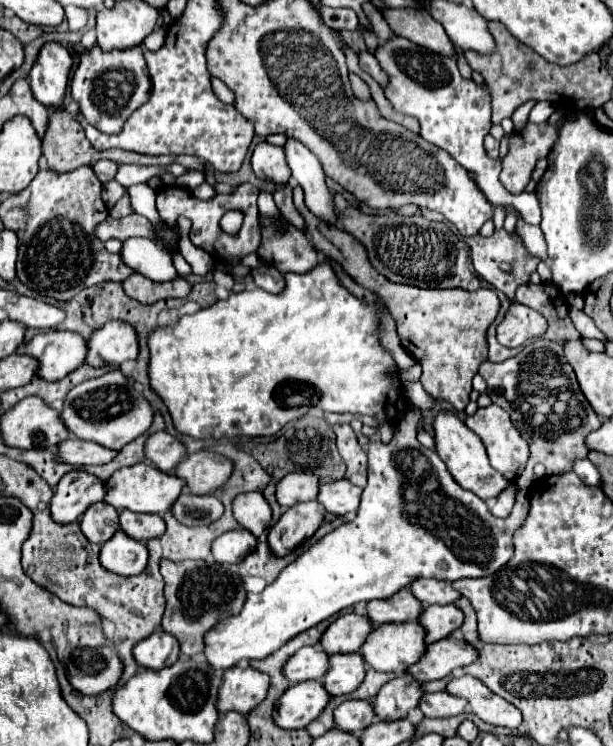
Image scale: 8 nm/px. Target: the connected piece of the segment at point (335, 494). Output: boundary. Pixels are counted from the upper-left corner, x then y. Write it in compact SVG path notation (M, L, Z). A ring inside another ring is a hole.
M340 479L340 481L322 483L316 499L326 509L326 513L340 517L340 515L346 515L350 511L352 513L358 511L360 495L362 495L360 487L352 485L348 479Z

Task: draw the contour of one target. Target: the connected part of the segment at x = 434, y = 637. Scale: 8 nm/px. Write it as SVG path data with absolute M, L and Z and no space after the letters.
M430 605L424 607L418 623L426 629L426 645L448 637L462 625L462 611L456 605Z

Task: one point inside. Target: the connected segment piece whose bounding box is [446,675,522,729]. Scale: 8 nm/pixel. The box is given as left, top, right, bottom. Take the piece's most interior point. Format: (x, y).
(489, 707)

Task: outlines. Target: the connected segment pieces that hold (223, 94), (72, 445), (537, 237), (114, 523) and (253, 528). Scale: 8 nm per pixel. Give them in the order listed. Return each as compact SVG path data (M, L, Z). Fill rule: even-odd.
M211 77L211 85L214 87L213 91L220 101L224 101L224 103L232 103L234 101L234 93L220 79Z
M66 439L58 445L56 461L68 463L72 467L86 467L86 465L104 465L116 457L116 451L106 449L98 443L88 443L82 439Z
M518 219L518 235L522 237L526 249L528 249L532 255L540 257L542 261L548 261L548 257L546 257L546 241L544 241L544 235L542 235L540 227L528 225L528 223L524 223L522 219Z
M94 503L80 519L80 529L90 543L104 543L118 531L118 513L114 507Z
M240 493L232 501L232 513L238 525L250 531L254 537L266 531L272 521L270 505L266 503L262 493Z

